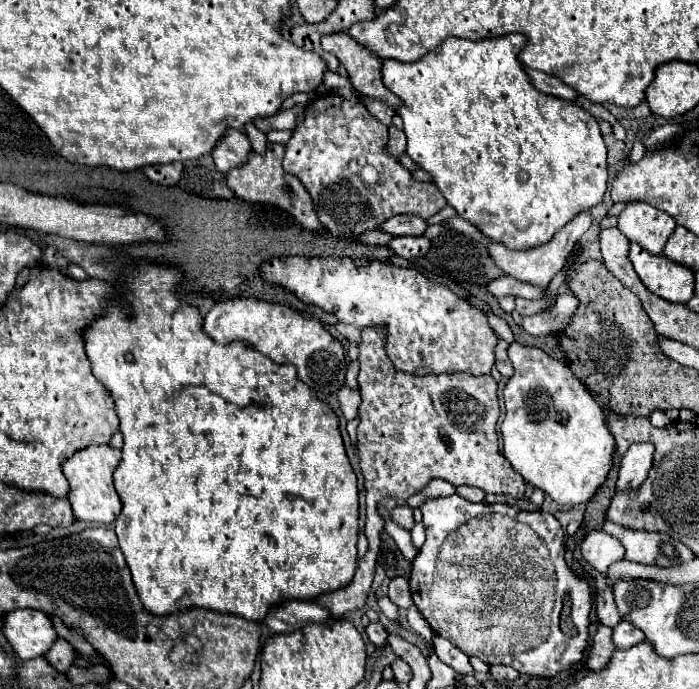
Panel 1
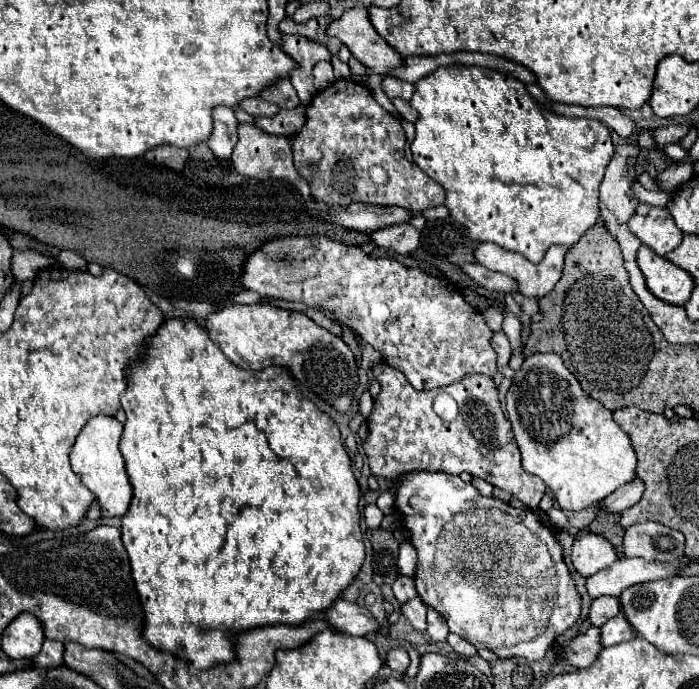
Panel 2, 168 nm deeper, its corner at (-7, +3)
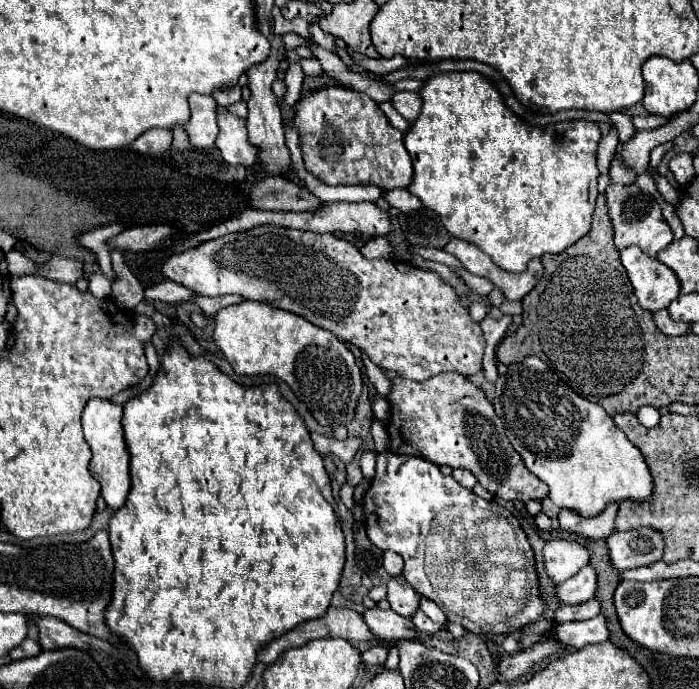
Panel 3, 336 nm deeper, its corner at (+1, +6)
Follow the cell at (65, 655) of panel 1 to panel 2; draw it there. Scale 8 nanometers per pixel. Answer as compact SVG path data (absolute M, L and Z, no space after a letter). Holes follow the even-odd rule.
M45 639L41 653L35 655L35 657L31 657L29 661L31 661L33 667L43 667L43 669L61 665L61 663L63 663L63 643Z

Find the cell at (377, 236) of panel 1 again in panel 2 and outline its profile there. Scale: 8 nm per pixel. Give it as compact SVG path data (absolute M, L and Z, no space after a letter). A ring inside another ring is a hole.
M239 123L237 135L239 135L239 141L237 141L235 149L233 149L231 161L233 161L233 167L241 175L247 175L247 177L253 177L253 179L287 179L289 183L293 183L297 187L297 191L303 195L303 199L311 197L307 181L303 177L299 177L295 167L293 167L291 143L285 137L269 135L269 133L261 131L261 129L257 129L251 123Z

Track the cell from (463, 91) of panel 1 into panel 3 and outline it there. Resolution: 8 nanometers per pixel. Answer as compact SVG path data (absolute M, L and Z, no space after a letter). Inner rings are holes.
M439 72L439 74L431 76L423 82L423 88L419 90L419 96L423 100L421 114L417 116L417 120L411 124L409 132L405 134L407 136L405 138L407 152L413 160L413 182L409 186L409 192L415 194L427 208L435 210L441 216L443 226L447 228L447 232L451 236L473 242L485 254L489 254L493 258L493 262L499 264L501 268L505 268L509 272L523 272L527 268L529 260L541 258L547 252L559 254L589 232L591 216L593 216L593 210L595 210L595 200L599 196L599 192L597 192L597 176L599 176L597 146L599 146L599 140L601 140L601 130L595 122L581 118L581 120L569 120L569 122L553 123L549 126L531 126L507 108L507 104L503 100L501 92L497 90L497 86L489 78L481 76L479 72Z

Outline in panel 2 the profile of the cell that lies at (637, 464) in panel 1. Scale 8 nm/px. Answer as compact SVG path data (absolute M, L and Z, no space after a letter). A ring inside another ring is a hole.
M635 479L635 483L627 483L627 487L619 487L619 491L611 493L597 507L607 513L623 513L631 505L635 505L643 495L643 481Z

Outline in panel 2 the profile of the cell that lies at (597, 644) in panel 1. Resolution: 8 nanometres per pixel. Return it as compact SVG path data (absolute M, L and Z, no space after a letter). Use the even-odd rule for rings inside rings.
M589 627L585 633L577 633L569 645L561 647L561 653L557 657L557 663L569 663L571 667L589 667L599 651L603 649L603 645L599 643L599 629L597 627Z

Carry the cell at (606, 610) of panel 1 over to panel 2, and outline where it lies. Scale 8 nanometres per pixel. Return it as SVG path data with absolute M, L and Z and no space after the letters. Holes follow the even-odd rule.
M599 597L591 603L589 607L589 623L595 627L601 627L603 623L607 623L611 617L615 617L619 613L619 601L615 597Z

